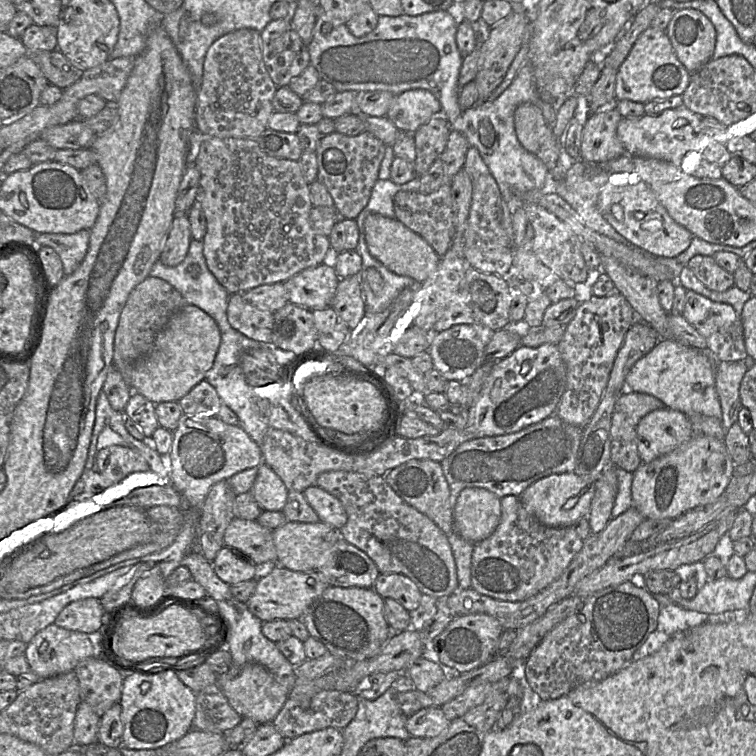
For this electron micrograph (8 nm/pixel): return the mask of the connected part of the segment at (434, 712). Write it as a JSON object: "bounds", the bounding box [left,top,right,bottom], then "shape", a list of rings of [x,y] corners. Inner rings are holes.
{"bounds":[405,707,449,738],"shape":[[[426,707],[408,716],[405,726],[411,737],[431,738],[441,734],[449,726],[441,707]]]}

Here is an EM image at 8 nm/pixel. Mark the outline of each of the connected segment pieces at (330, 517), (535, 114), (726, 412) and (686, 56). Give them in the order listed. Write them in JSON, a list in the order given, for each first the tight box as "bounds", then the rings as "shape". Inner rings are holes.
[{"bounds":[303,485,348,529],"shape":[[[318,485],[309,486],[303,493],[320,521],[336,529],[341,529],[346,524],[348,516],[338,498]]]},{"bounds":[514,103,572,181],"shape":[[[531,103],[520,105],[514,114],[514,124],[524,149],[545,164],[554,181],[563,181],[572,158],[561,147],[541,109]]]},{"bounds":[715,361,747,430],"shape":[[[744,361],[719,362],[715,368],[715,389],[722,411],[722,425],[728,430],[738,422],[738,413],[743,407],[739,388],[747,371]]]},{"bounds":[666,8,716,74],"shape":[[[689,8],[676,11],[666,33],[677,58],[690,74],[698,72],[712,59],[716,29],[699,10]]]}]

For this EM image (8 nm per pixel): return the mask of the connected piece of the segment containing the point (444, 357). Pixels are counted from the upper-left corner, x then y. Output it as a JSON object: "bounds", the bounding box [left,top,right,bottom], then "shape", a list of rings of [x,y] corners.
{"bounds":[428,324,486,381],"shape":[[[460,324],[436,333],[433,330],[428,352],[431,355],[434,368],[448,381],[462,381],[470,377],[485,362],[486,345],[479,338],[473,325]]]}

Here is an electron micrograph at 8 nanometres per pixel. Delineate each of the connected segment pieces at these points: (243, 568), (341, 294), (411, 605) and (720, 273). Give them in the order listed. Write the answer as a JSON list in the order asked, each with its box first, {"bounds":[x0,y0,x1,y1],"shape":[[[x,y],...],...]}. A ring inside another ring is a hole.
[{"bounds":[212,545,256,585],"shape":[[[226,545],[212,561],[216,575],[228,585],[236,585],[256,578],[256,564],[243,552]]]},{"bounds":[333,272,366,330],"shape":[[[362,272],[347,279],[340,279],[333,301],[334,311],[350,330],[356,329],[366,314],[361,282]]]},{"bounds":[372,573,422,612],"shape":[[[381,573],[372,589],[382,598],[399,602],[408,612],[419,607],[422,592],[407,576],[396,573]]]},{"bounds":[686,255,734,292],"shape":[[[696,255],[686,265],[708,289],[723,292],[734,285],[734,276],[719,266],[712,256]]]}]

